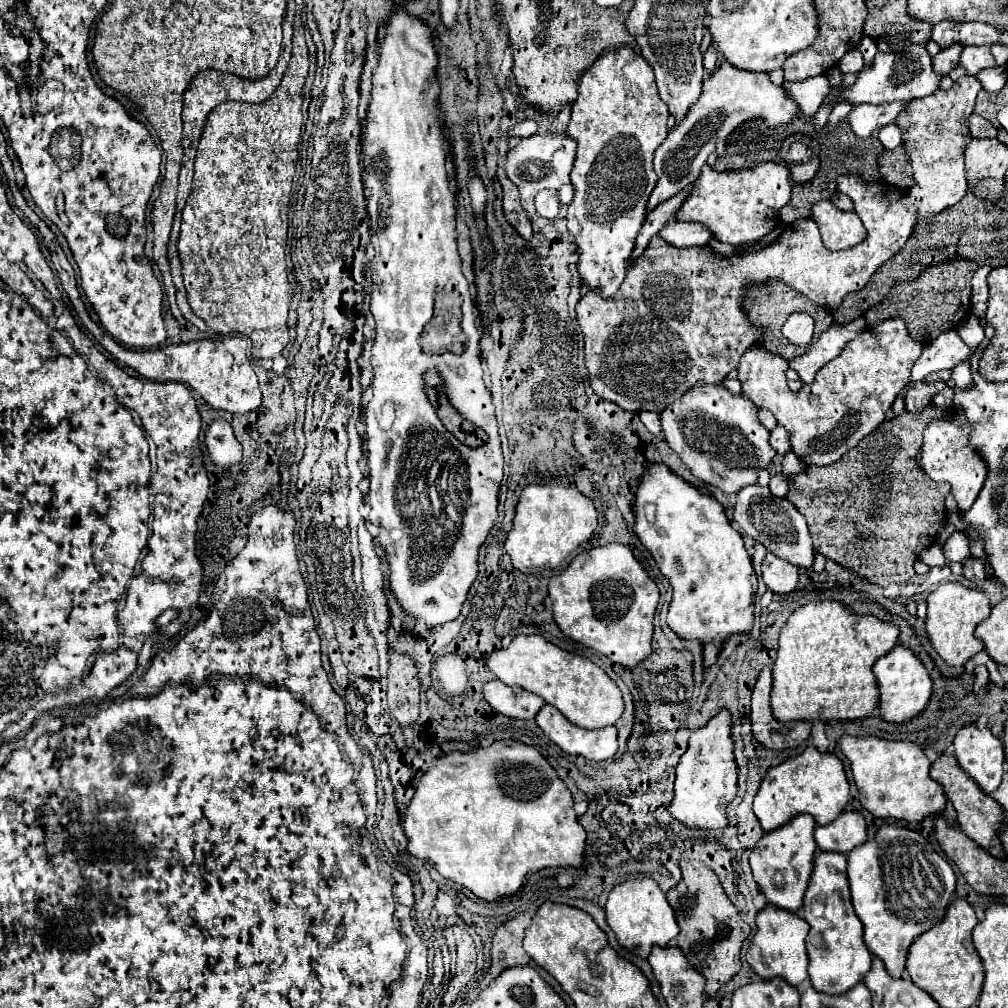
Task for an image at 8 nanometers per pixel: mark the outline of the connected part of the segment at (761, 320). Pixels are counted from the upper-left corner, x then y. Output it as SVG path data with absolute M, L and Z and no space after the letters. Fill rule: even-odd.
M774 282L774 286L767 286L767 284L750 286L750 292L748 292L746 298L744 298L744 310L746 310L748 318L750 318L754 324L760 324L760 326L764 326L764 328L768 330L758 344L762 344L766 350L770 350L770 352L774 352L774 354L778 354L778 356L782 356L782 358L786 358L786 360L792 360L792 358L804 354L800 346L788 344L788 342L782 338L782 334L780 334L780 326L784 324L784 320L786 320L792 312L806 312L806 314L810 314L810 316L814 318L814 322L816 322L816 328L814 328L814 334L816 334L816 336L820 336L822 332L826 332L826 330L832 326L832 322L834 322L834 318L832 318L830 312L818 308L814 302L810 302L808 298L804 298L804 294L796 292L794 288L790 288L790 286L782 284L782 282Z

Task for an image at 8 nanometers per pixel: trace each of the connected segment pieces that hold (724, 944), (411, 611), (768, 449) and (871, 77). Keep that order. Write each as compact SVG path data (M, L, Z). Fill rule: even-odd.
M682 860L680 868L680 884L666 892L680 926L680 934L670 942L670 946L678 946L690 966L706 978L706 994L714 998L718 988L740 970L740 948L750 934L750 926L738 916L738 910L728 900L718 876L706 864Z
M398 12L390 18L388 26L386 26L386 36L380 44L380 56L378 56L378 66L374 68L374 76L372 76L372 102L368 108L368 126L366 126L366 148L364 148L364 164L368 170L368 178L364 180L364 184L370 188L370 198L368 198L368 214L370 214L370 234L372 234L372 246L374 246L374 260L372 260L372 294L370 294L370 312L376 320L376 338L374 338L374 346L372 346L372 368L374 368L374 380L372 380L372 400L366 408L366 434L368 434L368 460L370 460L370 492L368 492L368 504L372 506L370 510L370 520L376 522L376 526L380 528L378 534L378 544L384 548L386 552L386 560L390 566L390 588L396 596L396 600L400 602L402 610L406 612L406 616L412 616L416 620L424 620L426 630L432 630L444 622L456 620L460 616L460 606L464 604L468 590L472 586L472 582L476 580L478 574L478 550L482 546L482 542L486 540L490 528L494 526L496 518L498 518L498 490L500 490L500 482L502 482L502 450L500 450L500 438L498 438L498 430L496 430L496 418L494 418L494 404L492 404L492 396L488 392L488 388L484 386L482 380L482 366L480 366L480 354L478 354L478 330L474 326L474 302L470 298L470 288L468 288L468 280L464 278L462 270L460 270L460 256L458 256L458 248L456 248L456 208L454 208L454 194L448 188L448 176L446 176L446 168L444 168L444 160L446 160L446 152L444 152L444 136L442 136L442 122L438 118L436 112L436 102L438 102L438 82L436 82L436 52L434 46L430 42L430 30L424 22L420 22L418 18L408 16L406 12ZM444 286L460 286L460 330L464 330L464 350L460 350L462 354L442 354L442 356L428 356L422 352L420 346L420 332L424 328L424 324L432 318L432 306L434 306L434 298L440 292L440 288ZM428 368L436 368L442 382L444 382L444 390L450 398L450 404L454 406L454 410L462 416L468 418L472 424L484 424L484 432L488 434L488 442L480 448L468 448L464 444L460 444L438 420L434 408L430 406L426 394L424 394L424 380L422 374Z
M698 382L688 394L672 402L662 414L662 432L670 448L684 460L690 472L726 494L758 482L758 470L766 468L776 450L768 442L768 430L760 426L758 408L742 394L732 394L724 384Z
M910 46L904 52L892 54L892 52L878 52L874 62L864 66L858 72L858 78L848 88L832 88L830 94L824 98L824 104L836 104L836 102L850 102L852 106L858 104L884 104L884 102L908 102L914 98L928 96L938 90L940 78L932 70L932 58L928 56L924 46Z

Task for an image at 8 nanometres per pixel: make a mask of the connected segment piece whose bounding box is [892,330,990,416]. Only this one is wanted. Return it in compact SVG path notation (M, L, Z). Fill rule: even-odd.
M954 330L940 334L932 344L928 344L922 352L922 356L916 360L914 368L912 368L912 376L908 385L902 390L901 394L896 398L892 405L892 410L896 416L904 412L905 402L904 393L912 386L913 383L922 380L926 374L936 372L936 370L944 370L944 368L954 368L958 366L962 360L970 360L978 350L984 350L988 346L988 338L984 338L980 342L980 346L976 346L976 350L972 350Z

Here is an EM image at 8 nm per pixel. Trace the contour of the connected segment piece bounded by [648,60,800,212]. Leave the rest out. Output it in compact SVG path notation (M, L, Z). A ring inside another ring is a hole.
M720 60L710 78L704 80L700 100L690 108L688 116L668 132L668 138L656 150L654 172L658 174L658 184L650 194L648 212L684 190L688 184L696 182L702 166L706 164L706 158L716 150L716 142L726 140L734 132L734 128L756 118L766 120L770 128L786 126L798 116L800 106L794 98L788 96L784 86L776 86L774 82L770 82L770 74L736 70L736 66L728 66L728 62Z

